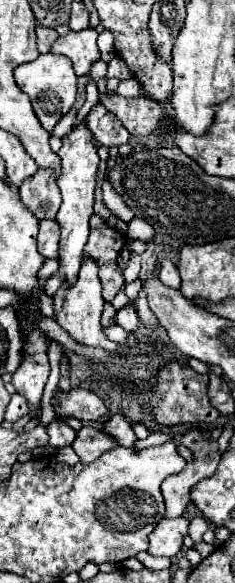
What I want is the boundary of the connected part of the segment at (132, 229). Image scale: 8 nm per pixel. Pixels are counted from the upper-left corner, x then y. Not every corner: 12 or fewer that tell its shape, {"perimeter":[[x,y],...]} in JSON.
{"perimeter":[[141,219],[129,223],[127,235],[139,241],[153,241],[153,227]]}

